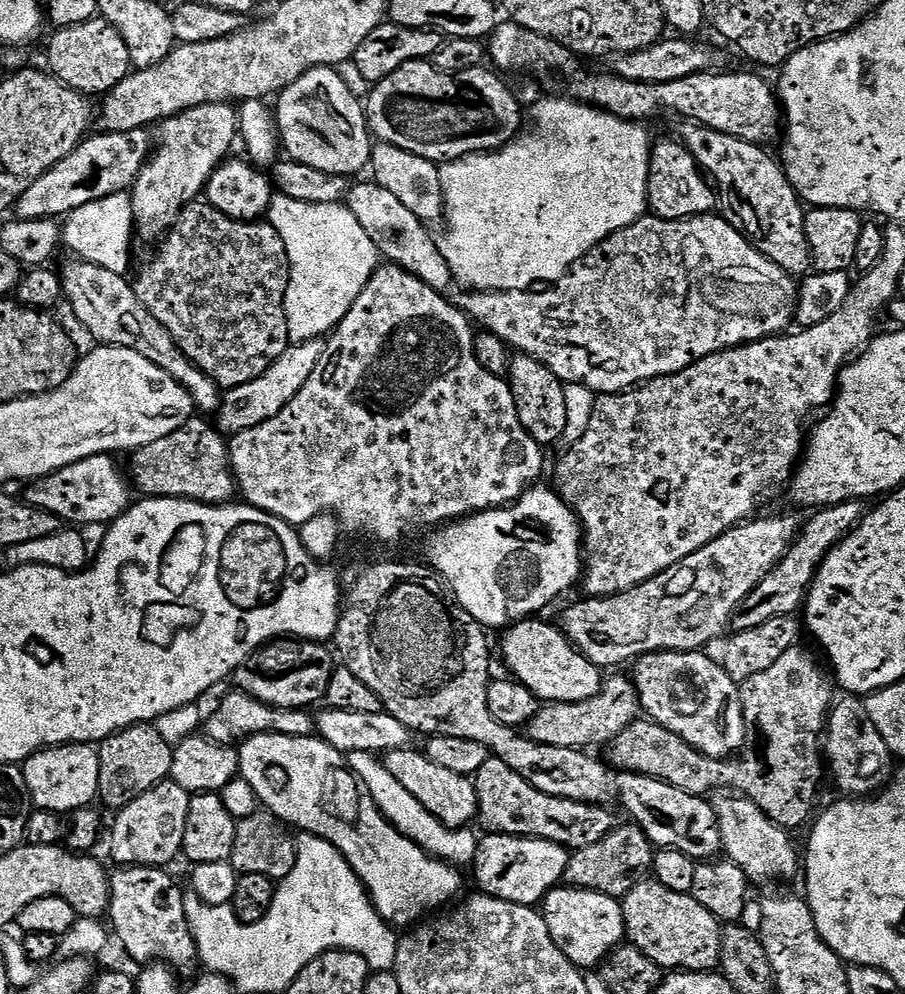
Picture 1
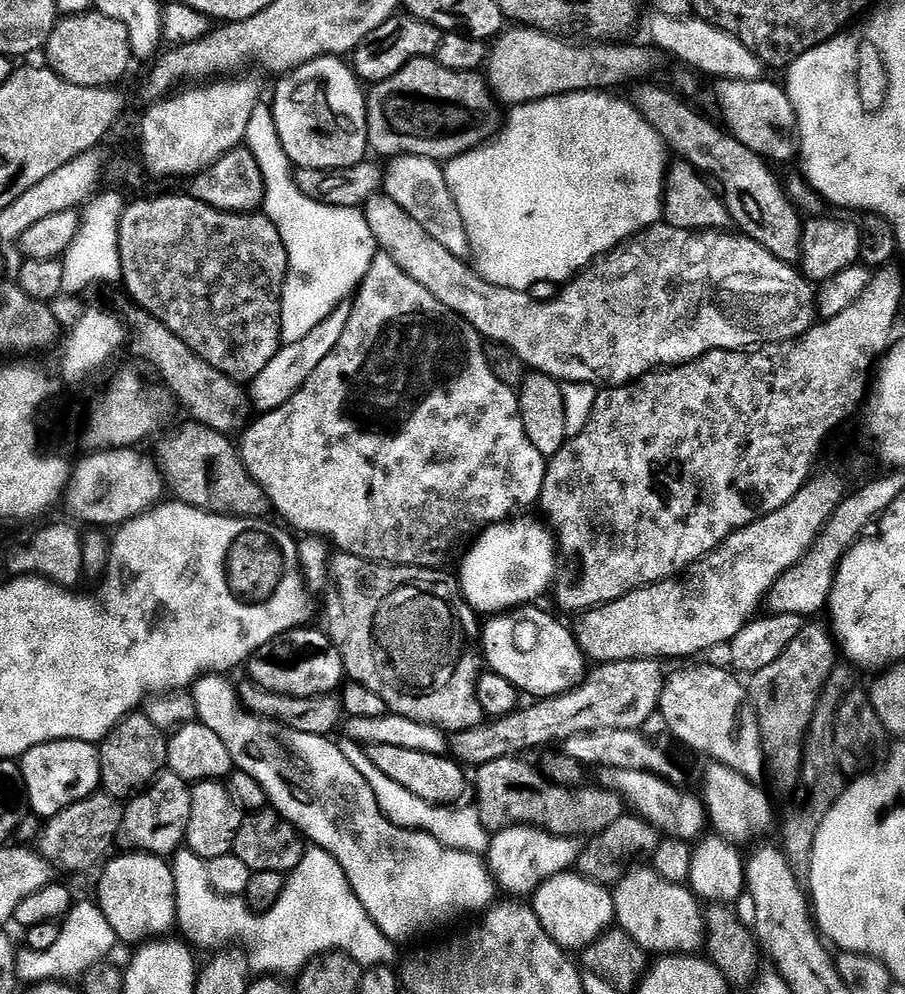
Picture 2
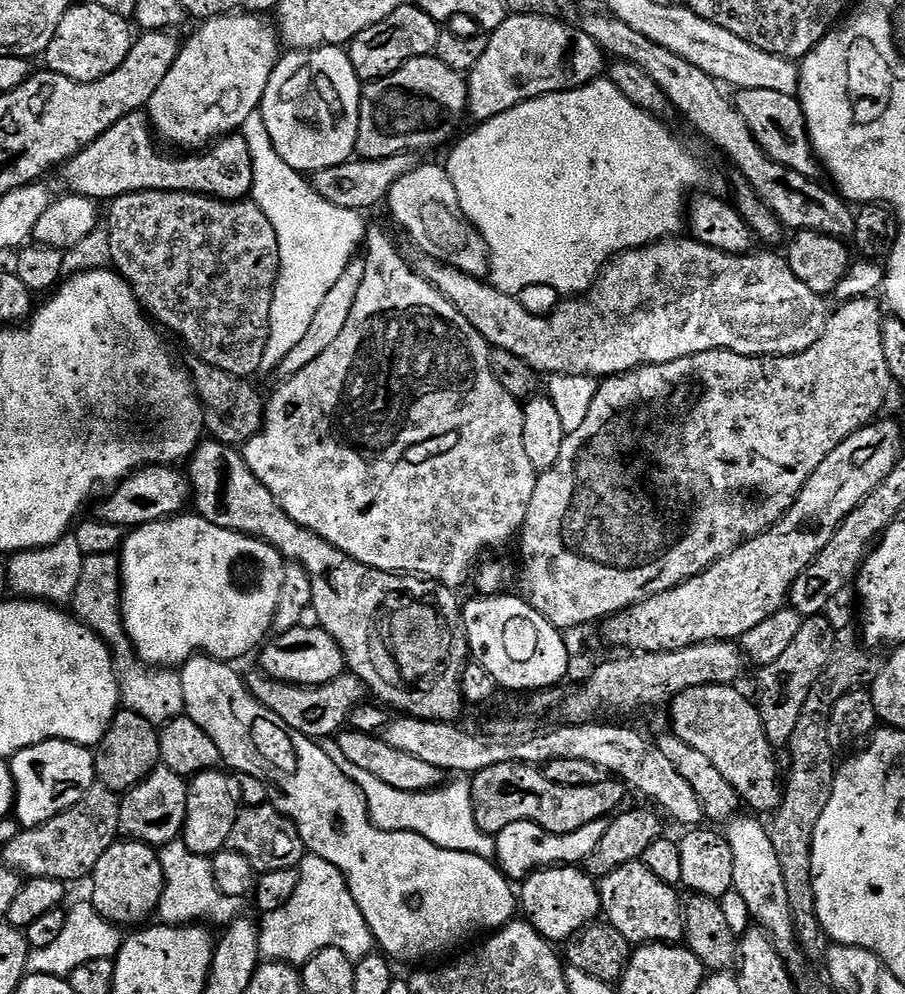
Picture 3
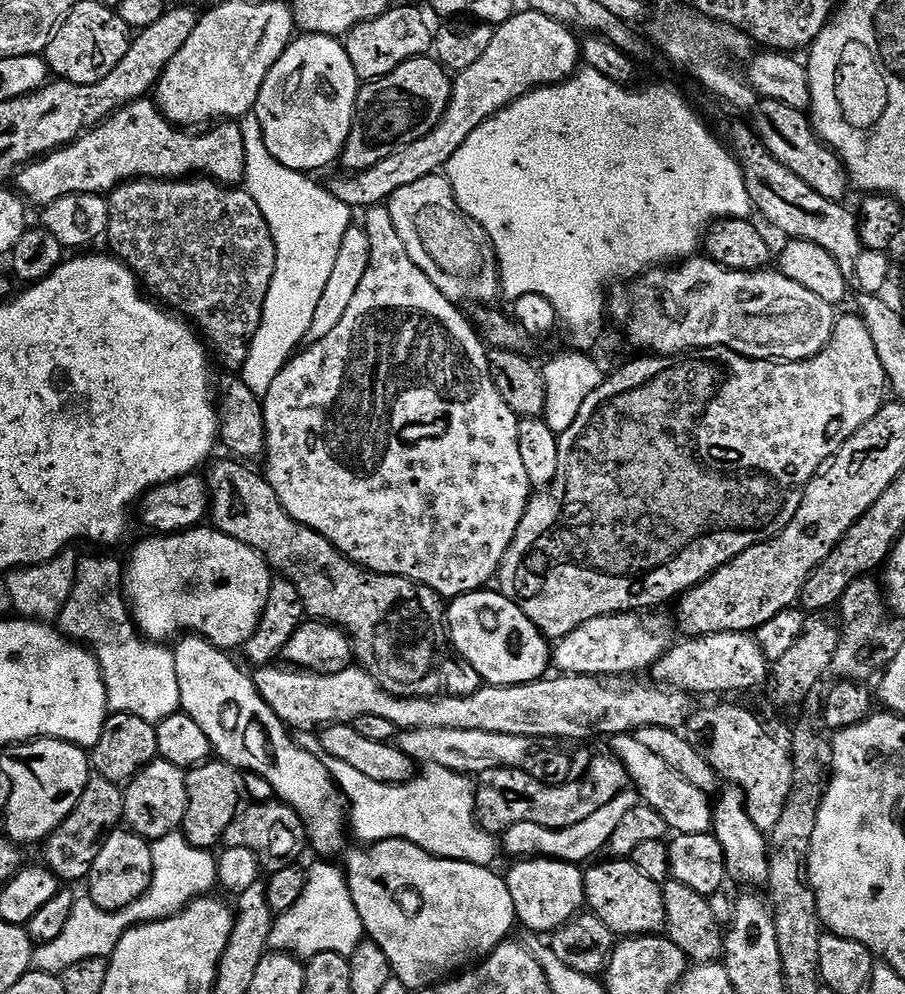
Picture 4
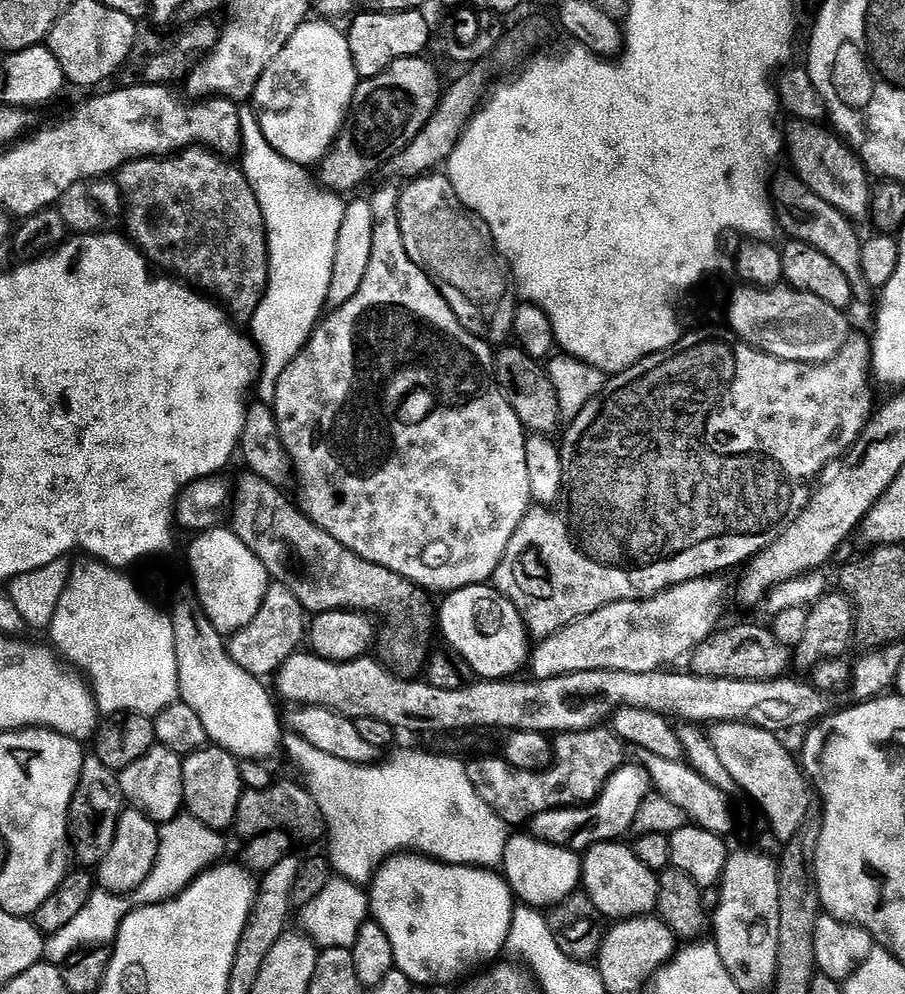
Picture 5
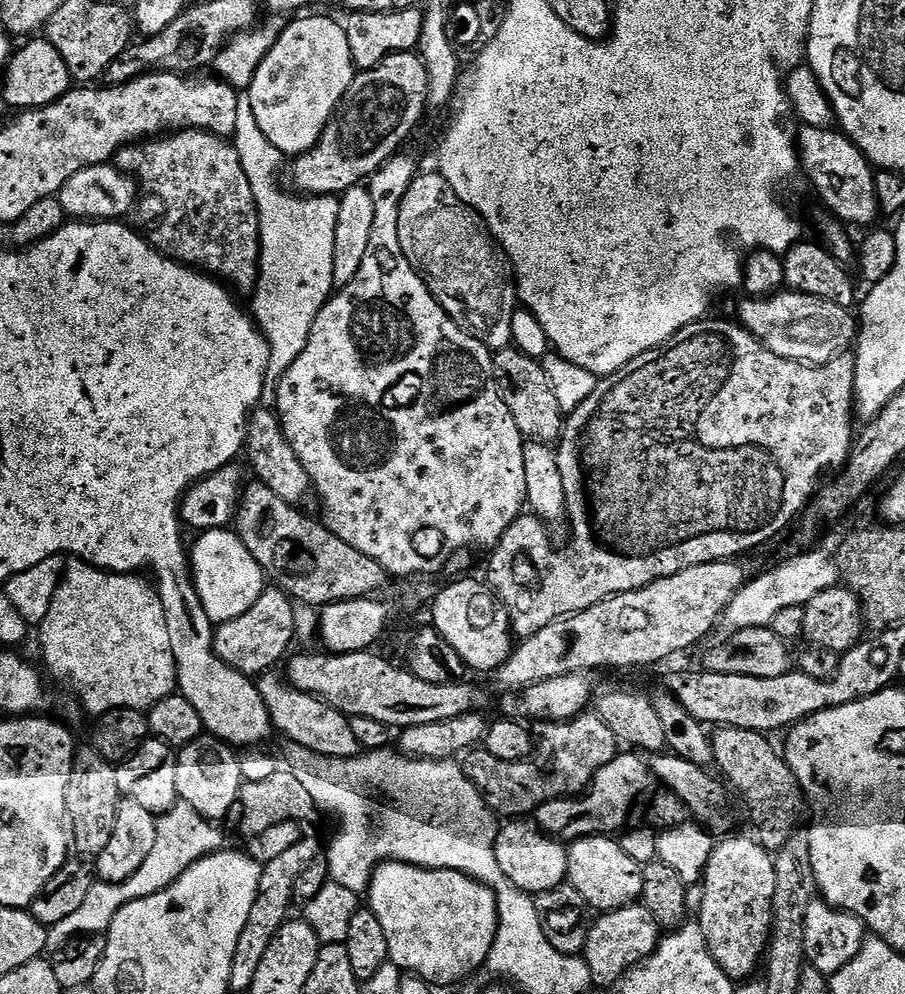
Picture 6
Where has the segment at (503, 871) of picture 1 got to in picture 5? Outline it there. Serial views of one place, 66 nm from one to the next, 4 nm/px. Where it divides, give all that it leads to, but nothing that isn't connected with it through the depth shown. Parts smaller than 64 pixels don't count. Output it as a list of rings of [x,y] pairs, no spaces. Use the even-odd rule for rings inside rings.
[[[621,763],[620,769],[608,779],[607,787],[595,801],[595,804],[597,803],[596,808],[588,808],[585,812],[570,813],[561,822],[561,829],[544,828],[538,832],[539,839],[560,842],[563,841],[564,832],[568,832],[567,847],[577,854],[587,852],[596,844],[619,841],[623,837],[620,835],[623,834],[624,828],[631,829],[635,825],[636,815],[642,806],[642,802],[646,802],[646,798],[653,795],[654,792],[652,781],[648,778],[642,778],[641,769],[635,763],[633,763],[634,765],[628,763]]]

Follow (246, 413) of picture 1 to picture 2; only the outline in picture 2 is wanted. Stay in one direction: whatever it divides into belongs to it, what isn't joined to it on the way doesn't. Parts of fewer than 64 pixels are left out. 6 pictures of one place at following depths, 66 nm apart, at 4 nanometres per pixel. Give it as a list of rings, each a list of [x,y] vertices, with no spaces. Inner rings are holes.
[[[341,302],[326,319],[314,326],[314,330],[310,330],[310,334],[306,334],[306,338],[298,338],[298,342],[280,347],[278,354],[274,354],[270,362],[266,362],[266,370],[262,370],[262,374],[250,381],[251,407],[253,404],[257,408],[255,411],[263,414],[274,411],[288,401],[304,385],[306,378],[310,378],[310,374],[318,370],[322,358],[326,358],[326,354],[330,354],[330,350],[338,346],[338,338],[342,338],[342,330],[346,330],[346,322],[351,313],[351,303]]]

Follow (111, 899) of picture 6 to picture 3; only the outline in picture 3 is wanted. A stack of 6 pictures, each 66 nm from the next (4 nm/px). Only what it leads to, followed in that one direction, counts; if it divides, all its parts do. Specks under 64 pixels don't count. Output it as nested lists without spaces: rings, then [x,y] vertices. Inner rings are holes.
[[[173,842],[163,845],[159,849],[162,870],[164,871],[164,893],[160,899],[158,909],[159,923],[164,926],[188,926],[193,922],[191,920],[213,920],[219,926],[227,926],[241,915],[241,901],[235,896],[224,896],[222,890],[214,882],[212,873],[212,862],[209,857],[199,856],[190,851],[182,842]],[[91,903],[76,904],[67,909],[66,927],[51,946],[34,948],[28,954],[28,972],[38,976],[59,976],[66,978],[78,966],[86,966],[86,962],[110,960],[120,953],[122,943],[121,929],[111,924],[106,918],[96,915]]]

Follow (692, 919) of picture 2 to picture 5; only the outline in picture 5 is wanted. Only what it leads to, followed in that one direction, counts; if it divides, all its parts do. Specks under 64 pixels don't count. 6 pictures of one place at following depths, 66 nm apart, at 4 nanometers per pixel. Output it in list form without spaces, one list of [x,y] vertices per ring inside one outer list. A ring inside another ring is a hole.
[[[609,842],[596,844],[582,856],[582,888],[588,893],[590,901],[602,917],[609,916],[609,921],[619,922],[621,920],[635,920],[637,917],[647,917],[657,911],[658,890],[660,881],[642,862],[638,862],[635,851],[628,848],[624,842]]]

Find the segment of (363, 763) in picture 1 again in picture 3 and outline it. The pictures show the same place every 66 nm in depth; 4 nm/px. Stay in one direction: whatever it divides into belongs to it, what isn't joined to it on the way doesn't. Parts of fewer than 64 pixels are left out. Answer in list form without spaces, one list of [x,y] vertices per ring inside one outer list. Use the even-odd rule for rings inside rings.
[[[345,763],[343,765],[344,773],[349,776],[363,792],[380,792],[380,812],[384,814],[384,824],[386,830],[391,832],[413,832],[430,842],[434,846],[454,850],[455,852],[465,852],[480,856],[484,860],[492,860],[496,855],[496,841],[487,832],[483,832],[474,818],[474,806],[472,805],[472,785],[467,779],[456,778],[451,782],[445,782],[439,788],[431,788],[429,792],[407,792],[406,790],[394,790],[394,786],[386,786],[386,782],[378,782],[374,774],[366,774],[366,770],[358,770],[358,766]]]

